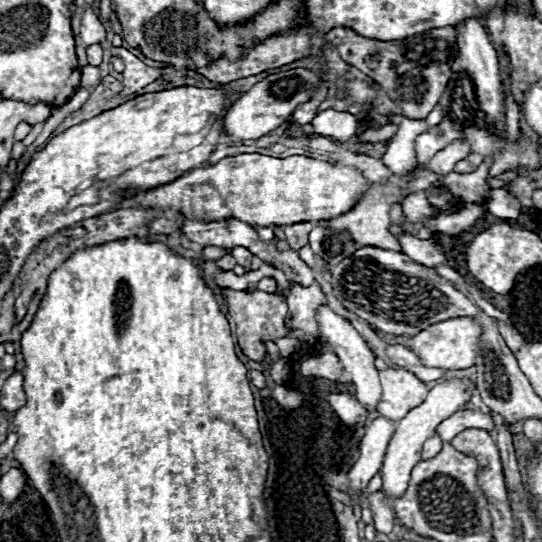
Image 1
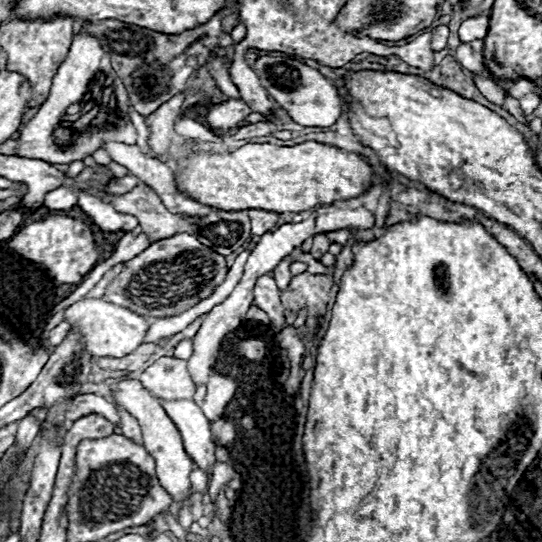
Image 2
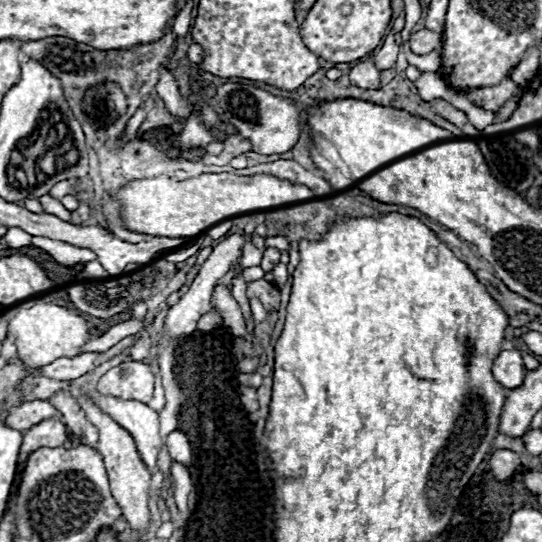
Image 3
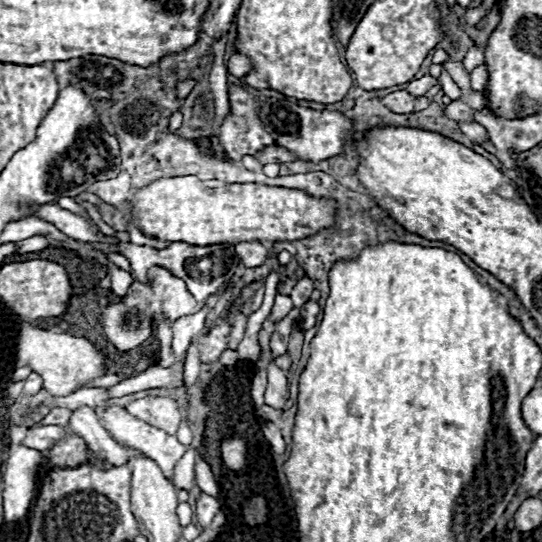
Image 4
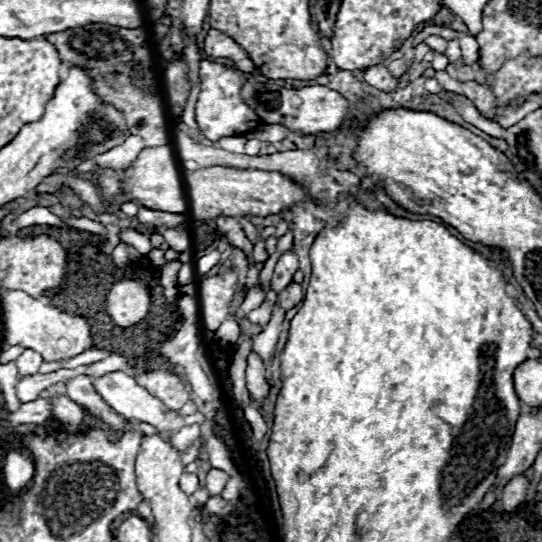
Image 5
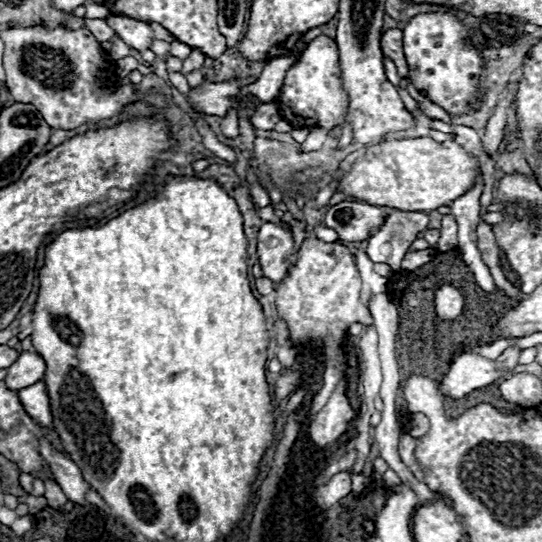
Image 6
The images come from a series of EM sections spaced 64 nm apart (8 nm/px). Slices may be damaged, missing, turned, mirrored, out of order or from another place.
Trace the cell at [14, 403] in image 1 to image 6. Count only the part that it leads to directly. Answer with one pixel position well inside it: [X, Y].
[30, 367]

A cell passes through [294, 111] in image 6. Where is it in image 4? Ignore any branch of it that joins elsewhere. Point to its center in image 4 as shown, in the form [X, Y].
[243, 134]

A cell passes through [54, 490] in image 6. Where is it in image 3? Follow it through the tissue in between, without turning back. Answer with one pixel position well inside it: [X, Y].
[505, 463]

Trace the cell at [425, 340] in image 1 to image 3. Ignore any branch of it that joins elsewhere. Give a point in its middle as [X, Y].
[42, 334]

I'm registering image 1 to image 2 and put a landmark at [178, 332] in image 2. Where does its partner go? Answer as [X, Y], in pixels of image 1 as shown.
[387, 346]

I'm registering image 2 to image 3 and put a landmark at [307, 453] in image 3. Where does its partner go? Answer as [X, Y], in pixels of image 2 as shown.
[348, 443]

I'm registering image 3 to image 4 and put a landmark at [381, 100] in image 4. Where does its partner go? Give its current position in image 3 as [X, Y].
[342, 78]

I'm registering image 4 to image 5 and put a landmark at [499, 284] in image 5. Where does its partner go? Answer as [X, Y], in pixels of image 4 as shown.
[509, 309]

